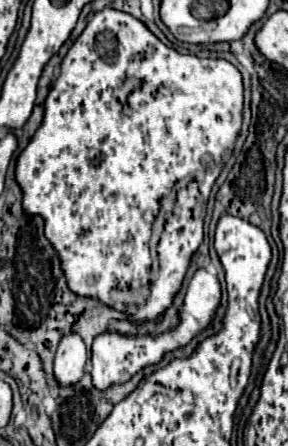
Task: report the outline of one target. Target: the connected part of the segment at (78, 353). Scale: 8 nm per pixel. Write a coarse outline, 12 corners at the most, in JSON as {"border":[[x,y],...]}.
{"border":[[76,331],[62,335],[54,375],[74,385],[84,375],[86,345]]}

